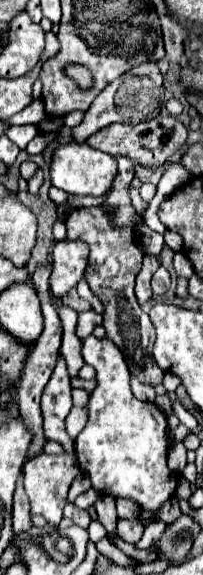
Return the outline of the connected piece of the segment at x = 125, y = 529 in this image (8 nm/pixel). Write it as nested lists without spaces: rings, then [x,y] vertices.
[[[123,519],[123,521],[117,521],[117,533],[119,533],[119,537],[123,541],[135,545],[141,539],[141,535],[143,535],[143,525],[137,519],[133,519],[133,521]]]

